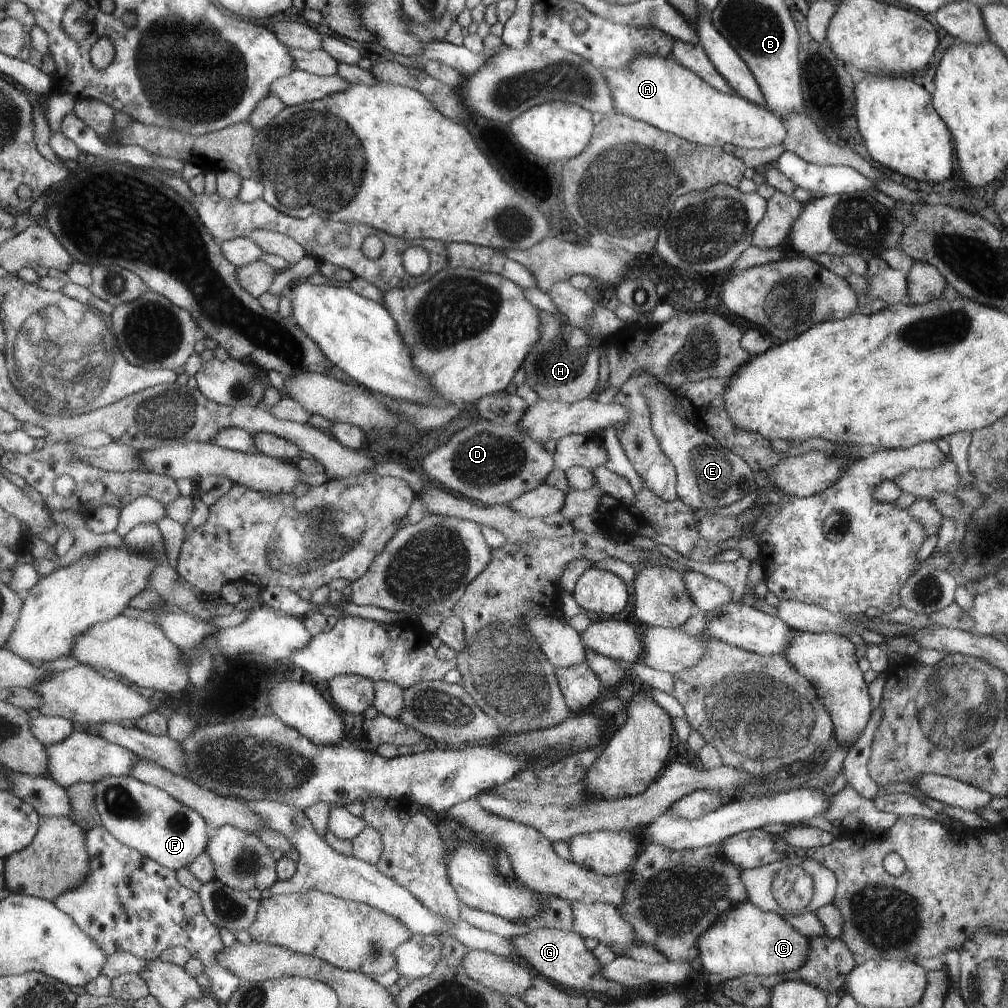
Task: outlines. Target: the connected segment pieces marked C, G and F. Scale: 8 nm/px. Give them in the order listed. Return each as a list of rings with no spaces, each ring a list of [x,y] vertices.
[[[748,900],[723,913],[696,940],[703,970],[724,980],[745,975],[769,976],[800,967],[807,956],[808,938],[794,928],[784,916],[762,912]]]
[[[541,927],[531,929],[524,935],[517,935],[513,938],[512,945],[516,954],[522,957],[524,964],[533,967],[539,974],[543,974],[547,980],[563,986],[563,988],[583,989],[583,992],[601,992],[608,997],[619,998],[623,994],[624,986],[616,982],[605,980],[600,975],[602,967],[597,959],[591,954],[591,951],[584,946],[583,938],[580,934],[571,931],[562,931],[561,929],[550,929]]]
[[[131,775],[108,776],[94,783],[94,793],[97,797],[101,824],[107,827],[111,834],[116,836],[117,840],[120,840],[125,846],[138,850],[141,854],[160,862],[163,866],[171,870],[189,867],[199,855],[208,850],[207,845],[212,831],[205,818],[159,787],[141,782]]]

